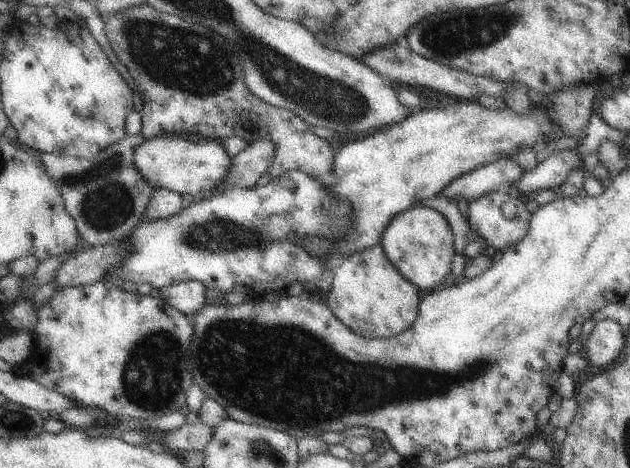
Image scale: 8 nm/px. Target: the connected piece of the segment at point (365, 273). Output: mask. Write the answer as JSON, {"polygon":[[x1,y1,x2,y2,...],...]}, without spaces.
{"polygon":[[381,243,363,248,338,260,334,268,332,288,323,296,347,328,365,338,389,338,405,332,415,319,422,292,393,266]]}

